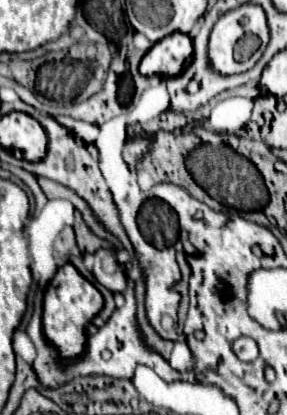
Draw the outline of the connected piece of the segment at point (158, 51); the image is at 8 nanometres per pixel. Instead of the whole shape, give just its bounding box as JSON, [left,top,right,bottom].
[140,34,192,78]

